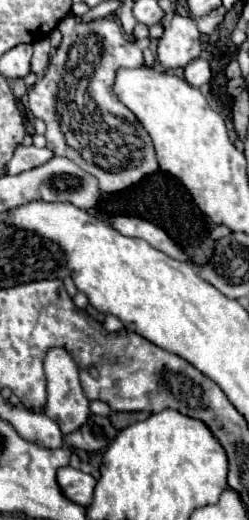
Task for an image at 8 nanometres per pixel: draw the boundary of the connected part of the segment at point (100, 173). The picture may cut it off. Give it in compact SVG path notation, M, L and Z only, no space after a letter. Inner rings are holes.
M67 16L59 30L63 40L45 76L29 90L29 110L35 118L45 120L47 148L55 156L69 158L95 176L103 194L121 192L159 168L147 130L113 92L115 72L121 64L131 64L131 68L143 66L143 50L149 42L127 40L121 26L107 18L81 24ZM119 120L123 124L117 124Z

